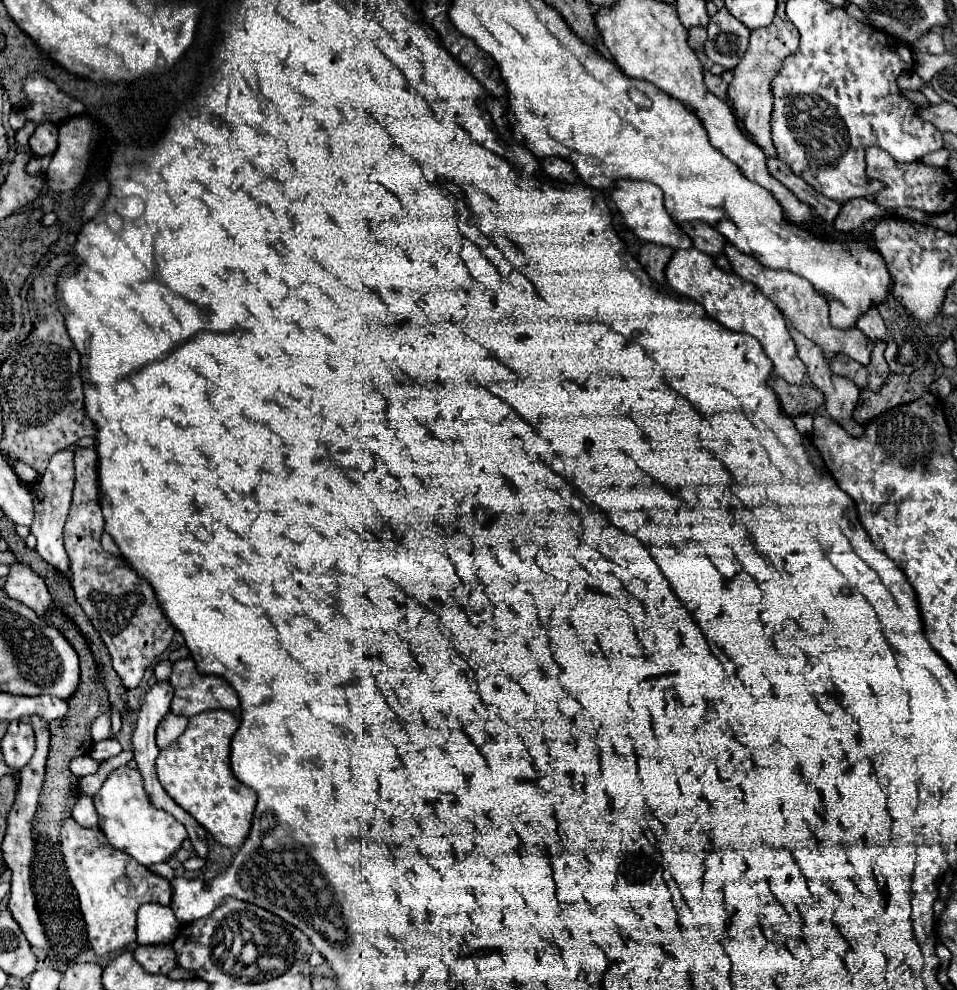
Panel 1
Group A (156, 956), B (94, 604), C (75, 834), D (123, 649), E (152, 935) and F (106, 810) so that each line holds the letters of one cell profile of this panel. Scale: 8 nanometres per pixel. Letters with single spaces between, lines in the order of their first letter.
A
B D
C
E
F

